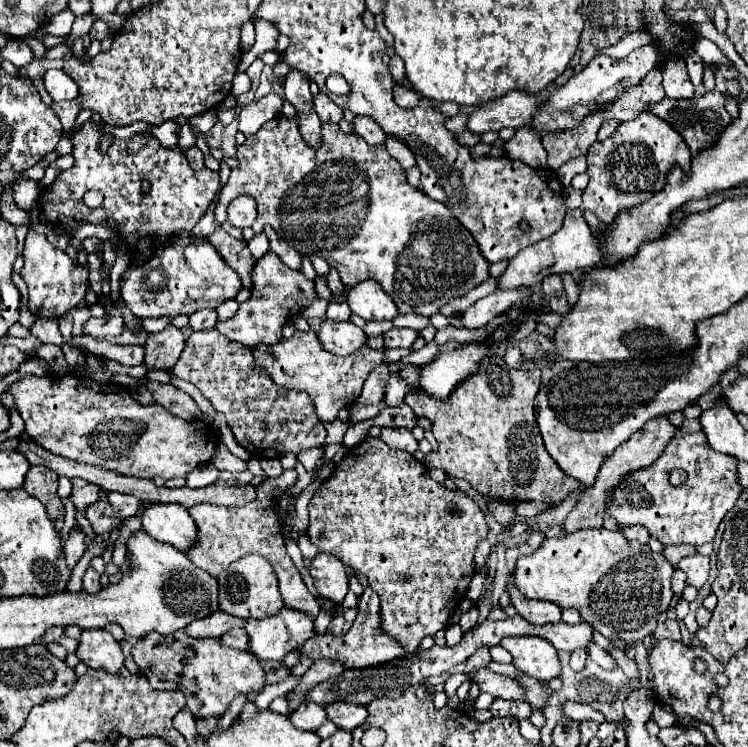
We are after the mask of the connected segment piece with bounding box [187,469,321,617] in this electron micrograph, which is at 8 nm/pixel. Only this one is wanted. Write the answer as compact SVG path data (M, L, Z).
M287 469L283 471L281 477L275 479L267 479L257 487L257 497L255 501L243 505L243 507L221 507L221 505L209 505L209 503L201 503L189 509L193 521L197 523L197 543L187 551L187 557L201 569L205 569L209 575L219 577L233 561L249 555L249 553L259 553L263 555L275 569L279 583L279 591L283 595L283 601L287 607L291 609L299 609L305 611L313 617L317 617L319 613L319 603L317 599L309 593L309 589L305 587L299 571L295 569L291 557L287 555L285 549L285 537L281 533L283 523L281 517L277 513L277 501L275 501L275 493L277 491L285 491L289 489L293 483L297 481L297 471L295 469Z

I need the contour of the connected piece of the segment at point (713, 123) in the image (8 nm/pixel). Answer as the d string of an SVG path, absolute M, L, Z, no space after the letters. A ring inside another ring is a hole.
M713 89L713 91L705 93L699 99L697 97L693 97L693 99L669 99L669 97L665 97L665 99L657 101L657 103L651 103L649 107L645 107L645 111L649 111L649 113L661 117L663 121L667 121L677 133L683 135L685 143L691 147L691 153L697 155L701 149L711 147L717 141L717 137L723 133L723 129L729 125L731 117L725 111L723 103L725 103L723 93L717 91L717 89ZM695 123L697 123L697 127L695 127ZM689 125L693 125L693 127L689 127Z

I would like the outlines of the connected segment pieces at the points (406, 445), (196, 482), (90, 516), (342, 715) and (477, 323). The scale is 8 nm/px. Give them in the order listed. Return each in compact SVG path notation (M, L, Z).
M387 427L381 431L381 439L393 447L393 449L401 449L407 453L417 453L419 445L417 439L411 435L409 429L399 429L399 427Z
M209 463L209 465L201 465L201 467L197 467L197 471L189 473L189 475L185 477L185 479L187 479L185 485L191 487L191 489L199 489L199 487L207 487L207 485L215 483L217 477L219 477L217 467L213 467L213 465Z
M101 491L99 499L101 501L85 509L85 517L91 523L95 535L103 535L109 541L109 531L113 529L113 507L107 501L107 491Z
M329 703L325 705L329 721L333 721L343 731L353 731L367 719L367 709L355 703Z
M517 289L517 291L495 291L477 303L473 303L469 309L461 315L461 327L465 329L481 329L491 319L501 315L507 307L511 307L517 301L527 301L531 297L529 289Z

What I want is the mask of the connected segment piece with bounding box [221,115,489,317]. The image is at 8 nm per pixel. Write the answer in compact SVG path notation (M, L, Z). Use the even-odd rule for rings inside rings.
M279 115L279 117L271 119L269 123L265 123L257 133L249 135L243 145L237 145L237 159L239 159L239 165L237 165L237 169L231 171L231 177L229 177L227 185L221 191L221 199L235 199L239 195L251 195L257 201L257 219L255 219L255 225L253 225L255 233L261 233L265 229L265 225L269 223L277 231L277 235L281 235L281 239L285 239L291 247L295 247L303 257L319 255L331 267L335 267L339 271L339 277L341 277L341 281L343 281L343 285L347 289L355 287L359 281L375 279L385 289L385 293L395 301L395 305L399 307L399 313L419 313L419 315L431 317L449 299L453 299L455 295L465 295L467 291L471 291L473 287L477 287L481 281L485 281L489 277L489 273L487 273L489 263L483 259L483 255L481 255L481 251L479 251L473 235L451 215L451 211L443 203L433 201L421 189L415 189L415 187L411 187L407 183L403 167L387 153L385 145L371 147L371 145L365 143L365 139L361 135L357 135L357 133L345 135L345 133L341 133L339 125L323 123L323 145L315 151L313 147L309 147L301 139L299 129L297 129L297 117L287 119L285 115Z

